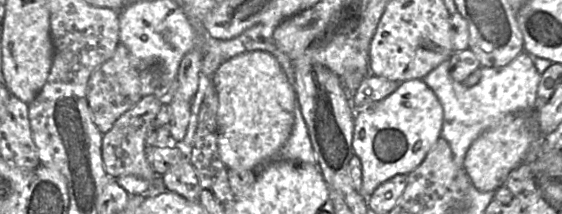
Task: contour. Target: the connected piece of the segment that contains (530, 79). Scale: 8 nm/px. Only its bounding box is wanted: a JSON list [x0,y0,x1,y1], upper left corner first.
[422,51,545,168]

